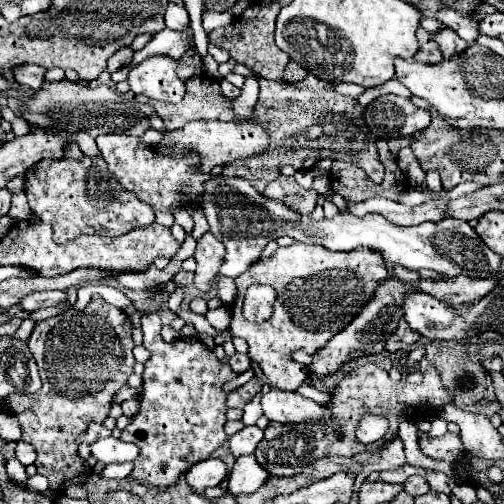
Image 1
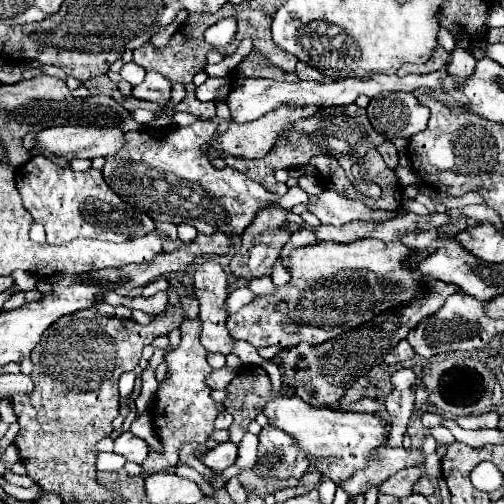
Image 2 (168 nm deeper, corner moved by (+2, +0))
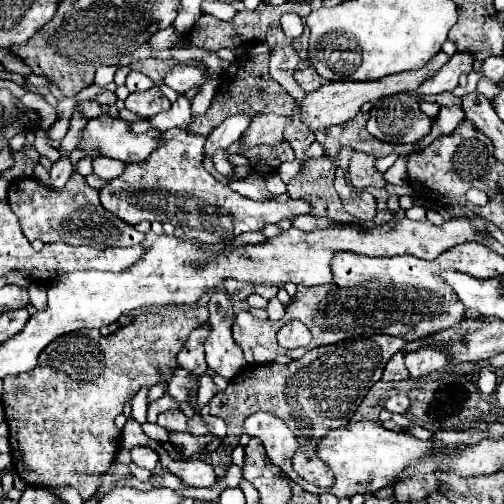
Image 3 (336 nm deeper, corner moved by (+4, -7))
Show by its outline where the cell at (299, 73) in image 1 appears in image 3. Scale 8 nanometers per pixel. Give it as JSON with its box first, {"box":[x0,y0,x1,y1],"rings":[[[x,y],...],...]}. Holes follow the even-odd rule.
{"box":[294,67,329,93],"rings":[[[308,67],[308,69],[304,69],[304,71],[296,71],[296,73],[294,73],[294,81],[296,81],[306,93],[310,93],[310,91],[314,91],[314,89],[318,89],[318,87],[329,83],[326,79],[318,77],[312,67]]]}

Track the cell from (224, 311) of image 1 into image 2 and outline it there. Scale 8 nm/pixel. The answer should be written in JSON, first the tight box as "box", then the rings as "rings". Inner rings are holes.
{"box":[226,288,256,314],"rings":[[[236,288],[228,300],[226,300],[226,306],[228,306],[228,312],[234,314],[236,310],[240,310],[242,306],[246,306],[248,302],[252,302],[256,298],[256,294],[250,290],[250,288]]]}

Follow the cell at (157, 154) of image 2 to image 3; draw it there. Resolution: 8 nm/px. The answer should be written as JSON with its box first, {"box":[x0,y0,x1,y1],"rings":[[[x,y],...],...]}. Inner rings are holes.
{"box":[100,129,312,245],"rings":[[[168,129],[160,135],[160,145],[150,153],[150,157],[146,161],[140,163],[126,163],[124,173],[116,179],[110,179],[102,189],[100,189],[100,201],[102,205],[118,215],[120,219],[124,219],[130,225],[136,225],[140,221],[158,221],[158,223],[172,223],[174,227],[182,227],[182,231],[186,233],[186,237],[190,241],[196,241],[196,245],[222,245],[226,239],[232,239],[240,233],[246,231],[262,231],[268,223],[280,223],[282,219],[292,219],[296,215],[304,215],[304,213],[312,213],[312,203],[304,201],[304,199],[290,199],[286,203],[280,201],[252,201],[248,197],[242,197],[240,193],[232,191],[228,187],[228,183],[218,181],[216,177],[212,177],[204,167],[202,167],[202,159],[204,159],[204,143],[206,137],[204,135],[194,135],[188,133],[184,129]]]}

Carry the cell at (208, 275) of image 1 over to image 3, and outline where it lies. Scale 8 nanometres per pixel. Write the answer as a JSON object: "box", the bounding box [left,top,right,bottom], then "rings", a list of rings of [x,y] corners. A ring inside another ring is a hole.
{"box":[204,289,246,379],"rings":[[[214,289],[208,299],[208,339],[204,343],[206,347],[206,363],[210,369],[214,369],[218,375],[232,379],[242,367],[246,365],[242,349],[232,339],[232,323],[234,323],[234,311],[232,301],[224,293],[224,289]]]}

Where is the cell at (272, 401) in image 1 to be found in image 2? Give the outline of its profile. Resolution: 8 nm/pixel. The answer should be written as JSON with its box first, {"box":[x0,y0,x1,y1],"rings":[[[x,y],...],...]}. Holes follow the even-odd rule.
{"box":[262,396,386,486],"rings":[[[298,396],[276,398],[262,410],[270,426],[276,426],[290,434],[302,454],[310,460],[310,466],[322,476],[330,478],[336,486],[342,486],[348,476],[368,466],[374,452],[386,444],[386,420],[378,414],[356,414],[330,408],[312,408]]]}

